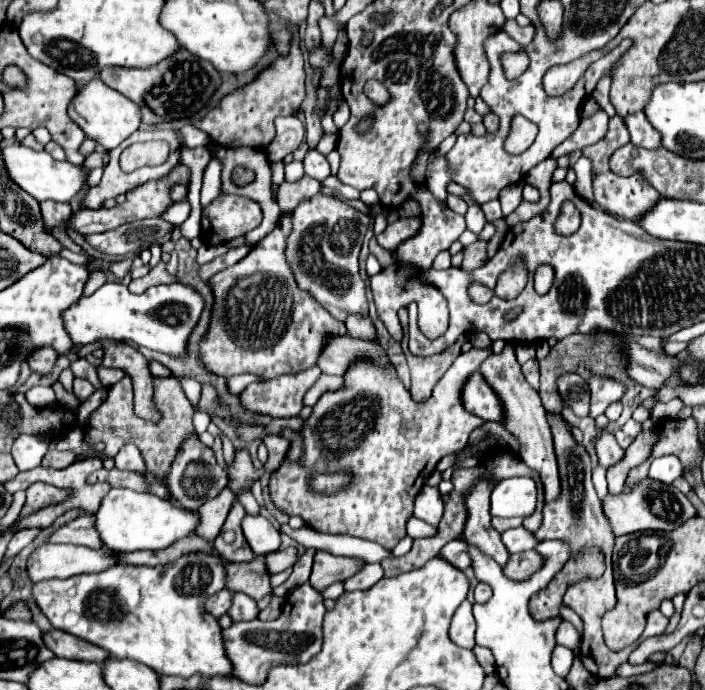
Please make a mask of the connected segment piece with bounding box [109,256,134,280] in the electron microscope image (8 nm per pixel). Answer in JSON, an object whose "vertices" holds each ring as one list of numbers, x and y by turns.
{"vertices":[[129,256,127,259,114,263,109,270,111,270,118,280,121,280,131,271,133,260,134,256]]}

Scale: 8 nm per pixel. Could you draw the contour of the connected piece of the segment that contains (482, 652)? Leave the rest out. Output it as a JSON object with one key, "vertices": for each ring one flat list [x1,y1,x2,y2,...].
{"vertices":[[474,646,474,656,476,656,476,660,480,662,480,666,484,668,484,672,486,674,492,674,492,672,496,672,496,660,494,660,494,654,492,654,492,650,490,648,484,648,484,646]]}

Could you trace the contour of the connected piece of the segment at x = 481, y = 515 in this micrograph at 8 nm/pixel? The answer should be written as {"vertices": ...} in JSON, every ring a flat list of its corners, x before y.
{"vertices":[[476,486,472,494,468,494,468,526,464,528,464,538,474,544,482,554,496,560,500,566,506,566,510,554,502,544,500,534,492,528,488,514,490,502,490,486]]}

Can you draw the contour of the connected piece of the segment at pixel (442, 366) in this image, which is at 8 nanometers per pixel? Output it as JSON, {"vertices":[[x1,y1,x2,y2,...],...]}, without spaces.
{"vertices":[[404,320,402,324,404,328,404,338,402,338,402,350,406,354,408,366,410,366,410,374,412,374,412,386,410,386,410,394,416,402,424,402,430,398,434,386,438,384,438,380,444,376,444,372,450,368,450,364,454,362,454,358,460,354,460,346,466,340,466,336,462,336,452,348,448,348,446,352,440,352,436,356,414,356,408,350,408,320]]}

